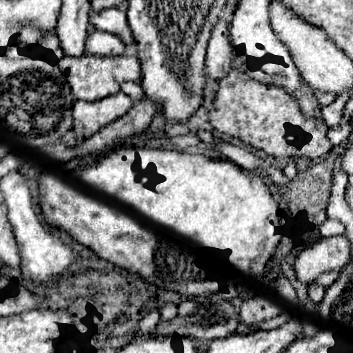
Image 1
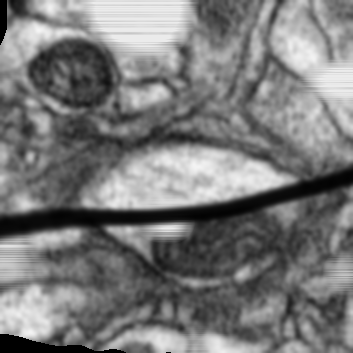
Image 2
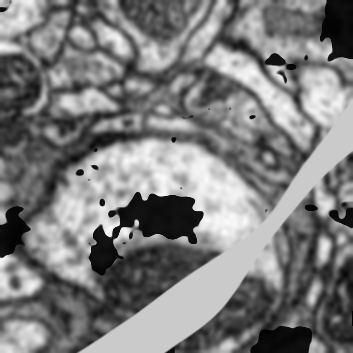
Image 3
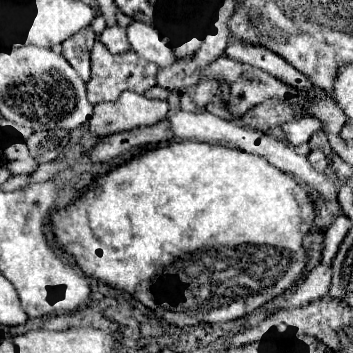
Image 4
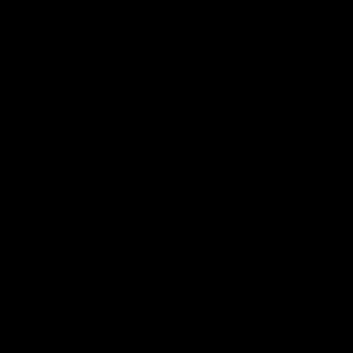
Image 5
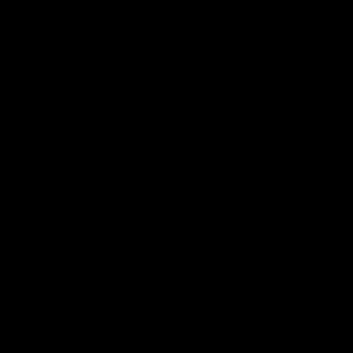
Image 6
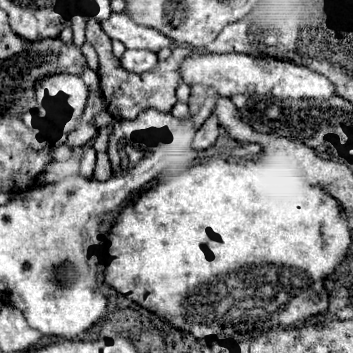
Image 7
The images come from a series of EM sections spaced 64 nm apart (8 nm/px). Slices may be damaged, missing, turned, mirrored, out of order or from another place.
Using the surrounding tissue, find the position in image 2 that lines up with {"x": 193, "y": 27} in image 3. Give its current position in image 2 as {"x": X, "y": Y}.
{"x": 250, "y": 8}

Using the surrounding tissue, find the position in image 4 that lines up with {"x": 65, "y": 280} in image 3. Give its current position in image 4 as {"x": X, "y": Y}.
{"x": 103, "y": 281}

